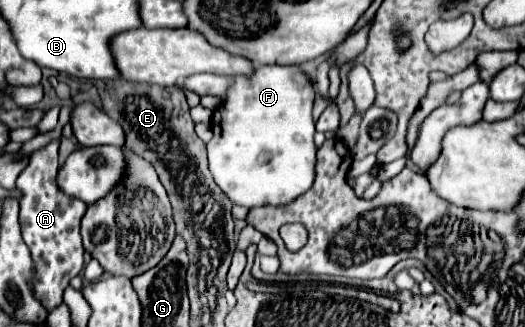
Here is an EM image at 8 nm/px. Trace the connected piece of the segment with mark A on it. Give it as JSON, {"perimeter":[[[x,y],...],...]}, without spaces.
{"perimeter":[[[60,139],[50,141],[46,147],[36,149],[30,155],[30,165],[18,175],[16,187],[24,193],[20,199],[20,225],[24,243],[30,247],[34,257],[34,295],[38,301],[52,311],[62,303],[62,293],[68,287],[70,279],[76,277],[84,267],[84,247],[80,239],[80,219],[86,211],[86,203],[76,197],[66,197],[58,189],[58,145]]]}

